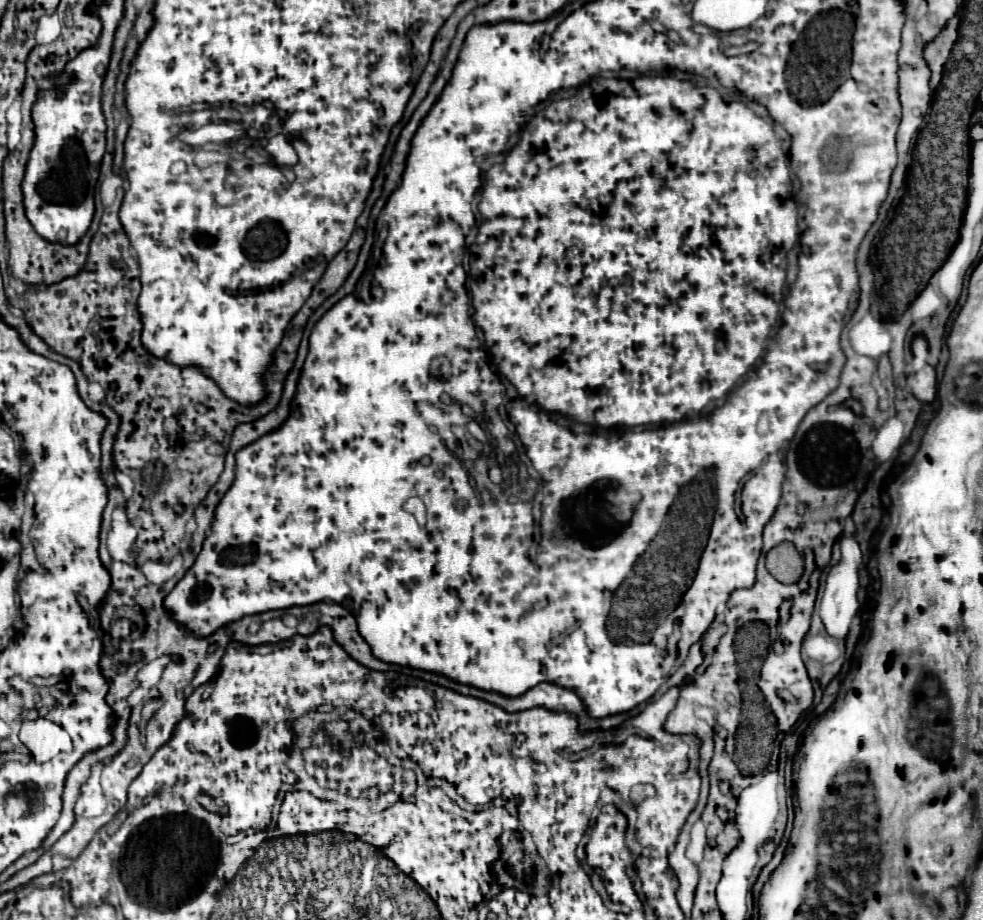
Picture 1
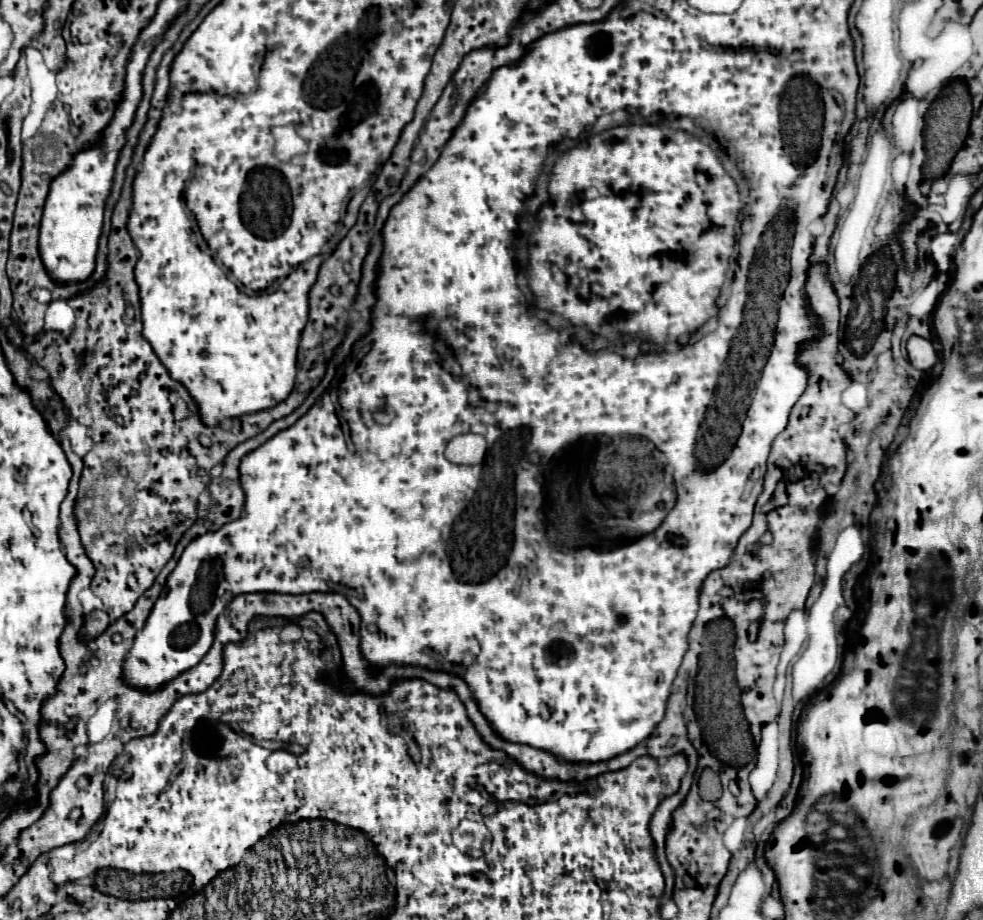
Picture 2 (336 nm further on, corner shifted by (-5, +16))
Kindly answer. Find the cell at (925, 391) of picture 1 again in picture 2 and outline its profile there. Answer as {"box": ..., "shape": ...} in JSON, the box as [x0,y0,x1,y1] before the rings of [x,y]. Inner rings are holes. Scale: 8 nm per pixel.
{"box":[907,336,937,370],"shape":[[[911,336],[909,338],[907,352],[909,352],[909,362],[917,370],[929,370],[929,368],[933,368],[935,360],[937,360],[937,354],[935,354],[931,342],[921,338],[921,336]]]}

